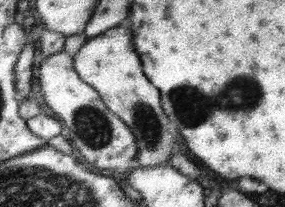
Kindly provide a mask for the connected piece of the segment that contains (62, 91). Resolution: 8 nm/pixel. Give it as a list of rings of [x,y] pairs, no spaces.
[[[64,49],[42,61],[39,84],[46,106],[56,114],[56,119],[59,117],[66,125],[70,147],[83,164],[106,174],[113,171],[125,173],[128,168],[138,166],[138,147],[130,127],[104,106],[94,87],[80,79],[73,66],[73,58]]]

